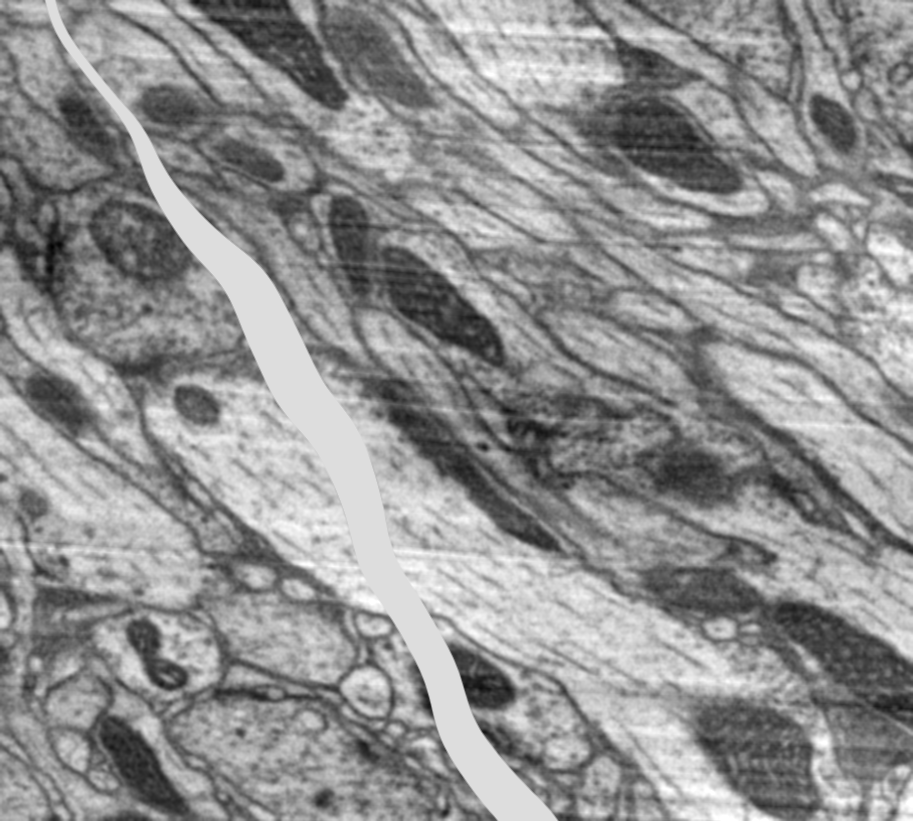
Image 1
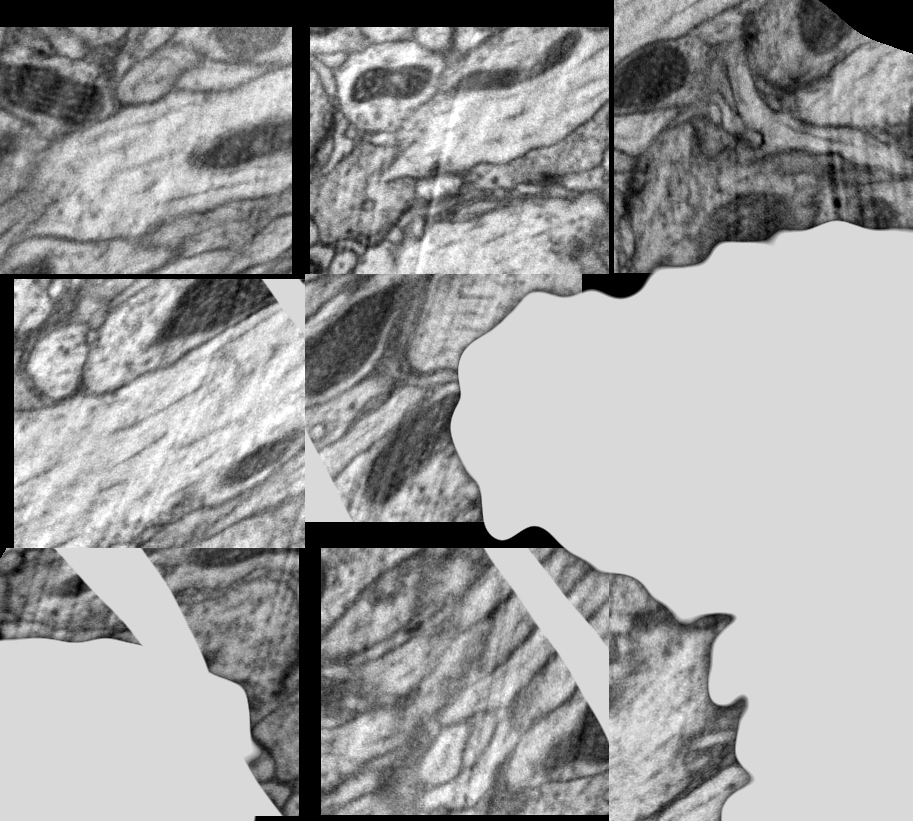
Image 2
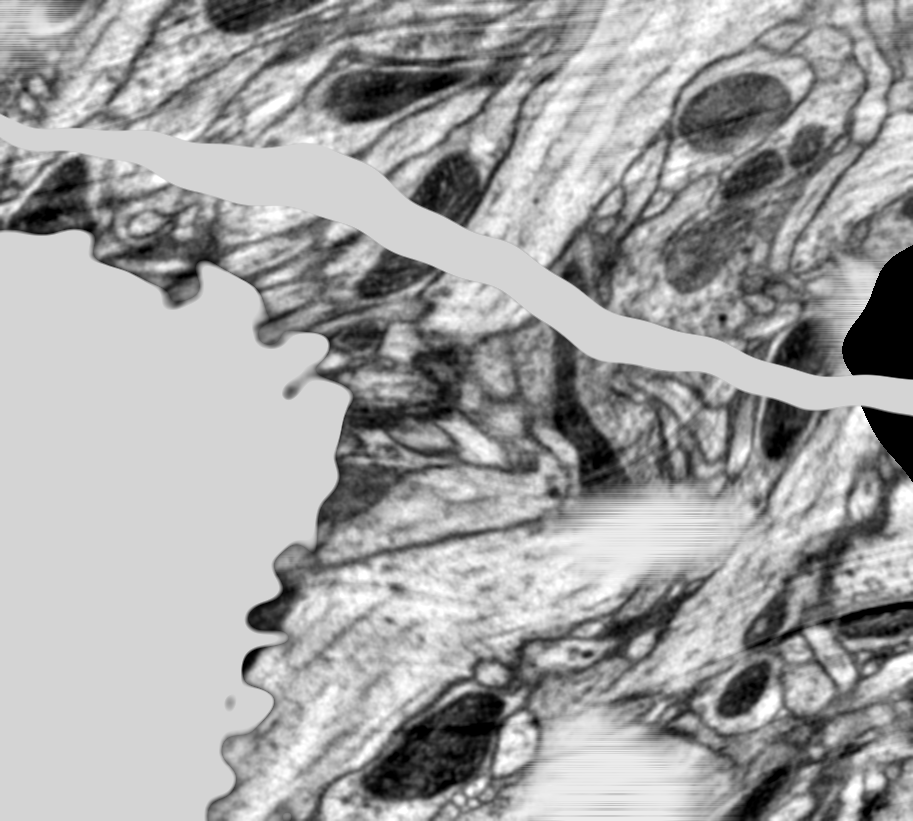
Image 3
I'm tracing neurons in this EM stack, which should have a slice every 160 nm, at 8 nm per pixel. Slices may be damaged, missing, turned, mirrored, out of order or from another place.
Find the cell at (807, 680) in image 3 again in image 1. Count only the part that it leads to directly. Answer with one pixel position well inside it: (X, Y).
(78, 703)

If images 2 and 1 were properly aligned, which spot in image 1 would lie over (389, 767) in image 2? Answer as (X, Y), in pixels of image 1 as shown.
(808, 318)

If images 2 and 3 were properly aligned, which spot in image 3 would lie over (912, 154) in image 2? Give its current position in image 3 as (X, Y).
(892, 97)

